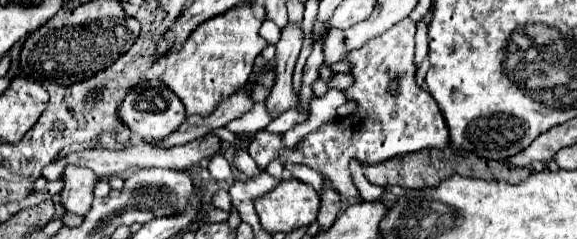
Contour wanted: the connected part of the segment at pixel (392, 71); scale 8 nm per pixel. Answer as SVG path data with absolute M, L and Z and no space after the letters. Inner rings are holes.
M404 17L404 21L400 21L400 23L396 23L392 29L388 29L386 33L380 33L380 37L374 37L372 41L366 41L360 49L354 49L352 53L348 53L348 57L346 57L346 61L350 63L350 75L354 77L354 83L348 87L348 89L344 89L342 93L346 95L346 101L348 103L354 103L356 105L356 111L352 113L352 115L348 115L346 119L340 119L340 121L346 121L344 125L348 127L348 129L326 129L324 125L322 127L318 127L316 131L312 131L312 133L308 133L298 145L294 145L294 147L284 147L282 145L282 133L268 133L266 129L260 129L260 131L256 131L256 135L254 135L254 141L250 143L250 155L252 155L252 159L258 163L258 167L260 169L266 169L268 167L268 163L270 161L274 161L274 159L280 159L282 161L282 165L286 165L286 163L292 163L292 165L296 165L296 163L302 163L302 165L308 165L308 167L312 167L316 173L320 173L322 177L326 177L328 181L332 181L332 185L334 185L334 189L340 193L340 195L344 195L344 197L352 197L352 199L360 199L360 191L356 189L356 185L354 185L354 181L352 181L352 175L350 175L350 161L352 159L356 159L360 165L378 165L378 163L384 163L384 161L388 161L390 157L396 157L396 155L406 155L406 153L414 153L414 151L422 151L422 149L432 149L432 147L438 147L438 149L444 149L444 147L448 147L450 145L450 135L448 135L448 127L446 127L446 121L444 121L444 117L442 117L442 113L440 113L440 109L438 109L438 105L436 105L436 101L432 99L432 95L430 93L424 93L418 85L416 85L416 61L414 61L414 33L416 33L416 23L410 19L410 17ZM394 75L400 75L400 87L408 87L408 91L400 91L400 95L398 97L388 97L386 99L386 85L390 83L390 79L394 77Z

